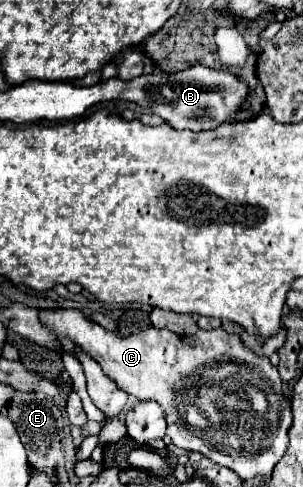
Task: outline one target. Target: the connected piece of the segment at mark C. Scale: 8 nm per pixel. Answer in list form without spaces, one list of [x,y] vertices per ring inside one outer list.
[[[42,309],[40,323],[44,329],[54,333],[56,337],[68,337],[76,347],[86,351],[94,361],[100,363],[106,377],[110,377],[122,391],[134,395],[138,401],[156,401],[160,403],[160,373],[174,371],[192,371],[188,363],[218,363],[218,361],[236,361],[254,369],[274,367],[268,357],[256,355],[248,349],[240,335],[228,335],[224,329],[214,331],[198,331],[194,335],[176,335],[168,329],[158,329],[150,325],[148,329],[122,337],[116,331],[108,331],[102,325],[84,317],[80,309]]]

